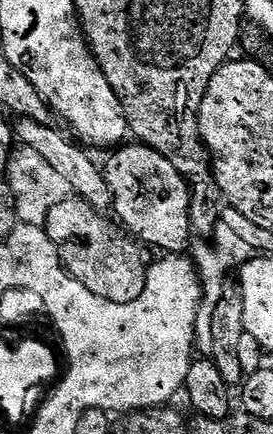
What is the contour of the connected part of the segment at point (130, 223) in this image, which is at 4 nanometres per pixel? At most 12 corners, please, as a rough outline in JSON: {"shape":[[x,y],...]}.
{"shape":[[143,145],[102,167],[115,218],[141,244],[183,252],[188,182]]}

